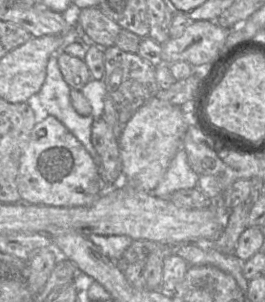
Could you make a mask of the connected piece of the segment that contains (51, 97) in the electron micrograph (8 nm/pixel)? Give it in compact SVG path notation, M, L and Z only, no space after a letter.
M53 56L49 59L45 81L42 85L41 90L34 98L34 103L39 109L40 115L51 115L55 117L82 143L82 145L85 147L85 149L89 152L89 154L93 158L94 163L97 165L98 172L99 172L99 167L102 166L102 161L92 144L92 125L94 123L94 118L92 115L82 116L76 112L76 110L74 109L71 103L71 97L70 97L71 90L72 90L71 87L66 83L66 81L63 78L63 75L61 73L61 70L57 61L57 56Z

